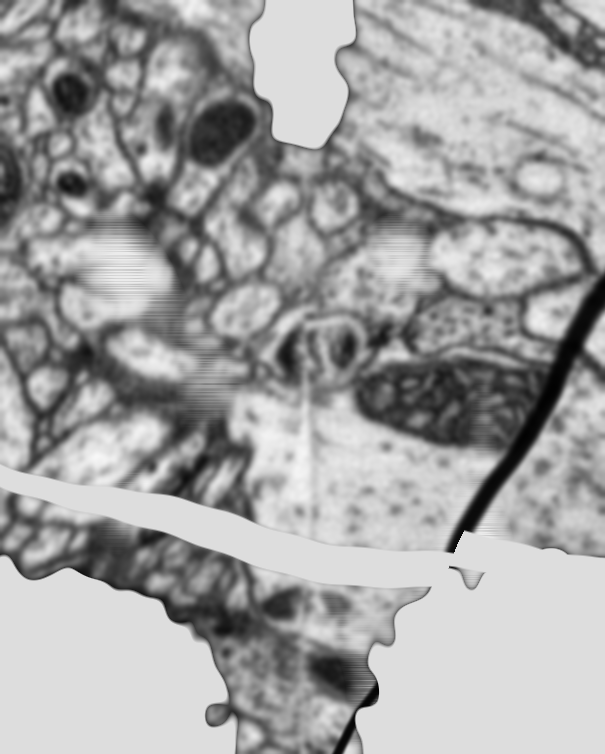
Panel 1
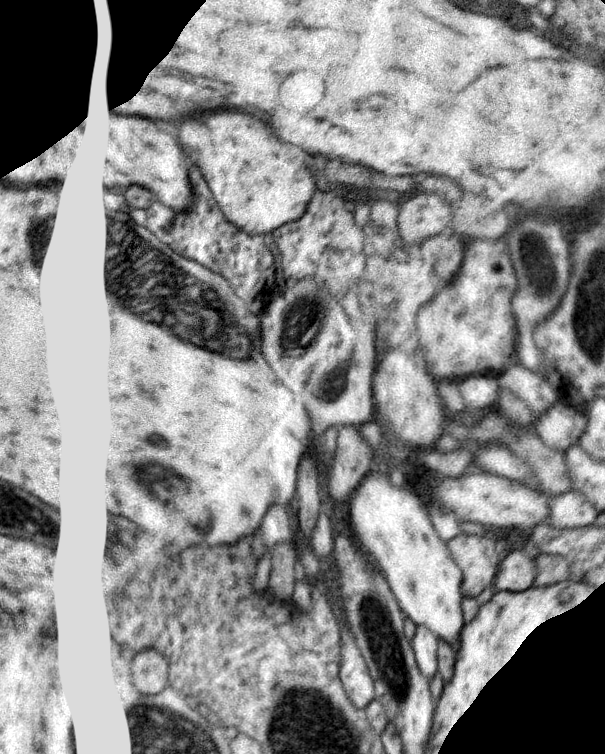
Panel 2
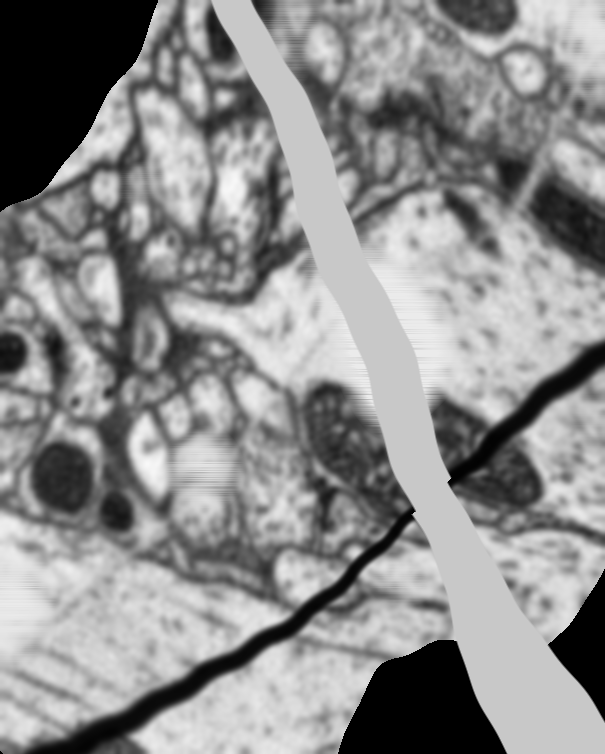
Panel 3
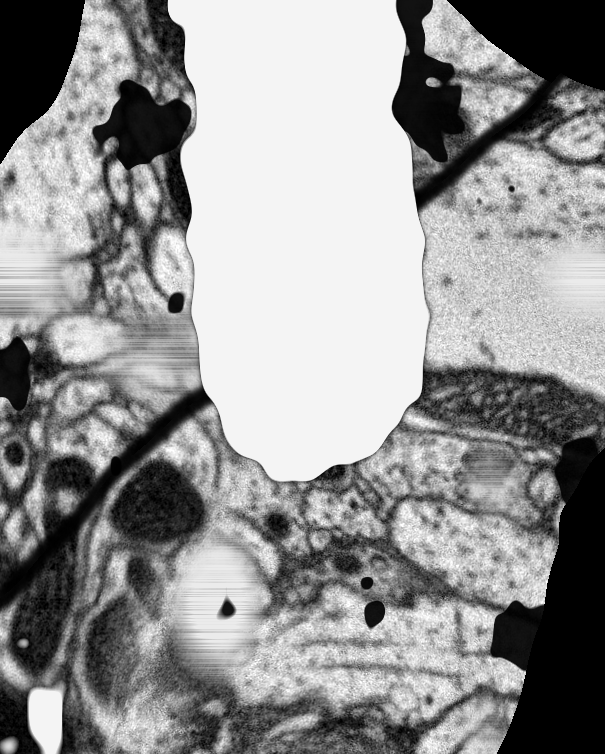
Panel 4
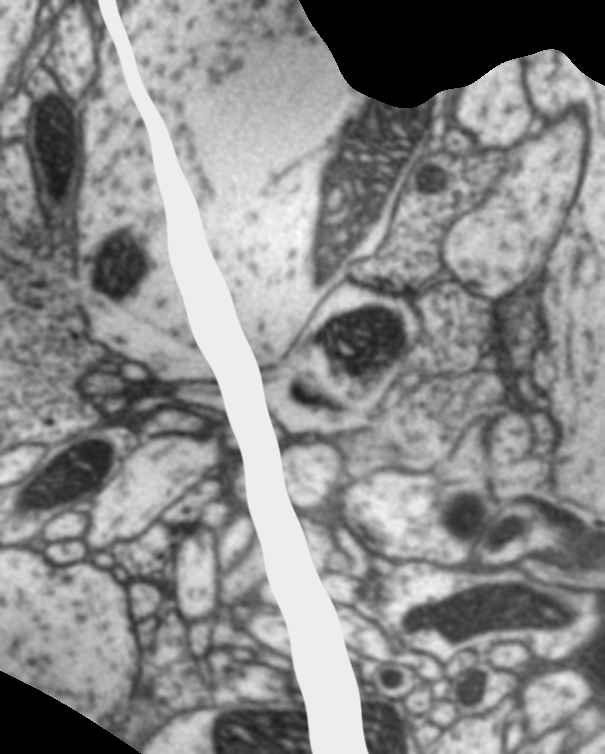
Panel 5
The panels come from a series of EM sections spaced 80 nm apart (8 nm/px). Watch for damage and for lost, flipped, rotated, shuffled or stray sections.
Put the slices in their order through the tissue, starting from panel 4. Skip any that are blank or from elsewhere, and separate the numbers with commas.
4, 5, 2, 1, 3

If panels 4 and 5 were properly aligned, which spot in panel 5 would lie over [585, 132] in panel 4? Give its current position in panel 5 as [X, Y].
[64, 69]

